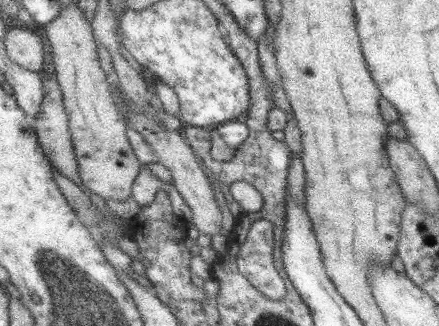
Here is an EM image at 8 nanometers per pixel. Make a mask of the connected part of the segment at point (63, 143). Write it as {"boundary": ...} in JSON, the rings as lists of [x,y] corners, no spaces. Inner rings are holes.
{"boundary":[[[55,75],[44,81],[44,91],[45,96],[41,112],[36,116],[36,120],[33,121],[39,142],[42,144],[42,147],[54,168],[60,170],[60,173],[67,176],[67,178],[82,185],[80,164],[75,150],[74,137],[72,136],[70,129],[70,116],[66,111],[64,92],[62,91],[60,82]]]}

